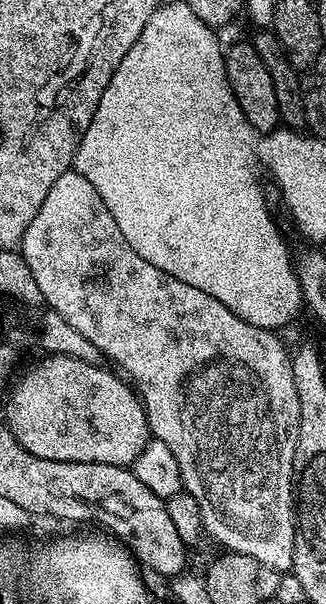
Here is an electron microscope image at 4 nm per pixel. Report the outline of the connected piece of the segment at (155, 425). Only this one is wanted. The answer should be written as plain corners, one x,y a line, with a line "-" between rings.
73,170
60,174
60,178
52,182
48,198
44,198
40,210
36,210
36,218
32,218
32,222
28,222
28,230
24,230
20,251
28,270
32,270
32,278
36,278
36,286
40,286
45,307
60,314
64,321
88,338
97,349
102,350
105,359
127,381
132,382
132,387
146,411
151,437
164,442
164,446
172,450
176,466
180,466
184,491
192,494
196,502
200,502
206,536
218,544
223,544
223,549
256,558
258,565
263,568
271,568
283,574
289,573
294,566
294,455
300,430
300,398
296,382
292,378
292,356
289,351
286,353
286,348
278,337
281,335
269,328
252,326
244,322
244,318
236,318
236,314
232,314
232,310
228,310
224,302
216,302
212,294
204,294
204,290
196,290
196,286
188,286
188,282
180,282
180,278
172,278
164,274
164,270
156,270
152,262
144,262
144,258
136,254
132,246
128,246
124,234
120,234
116,218
108,214
108,206
104,206
104,198
96,194
92,182
88,182
84,174

